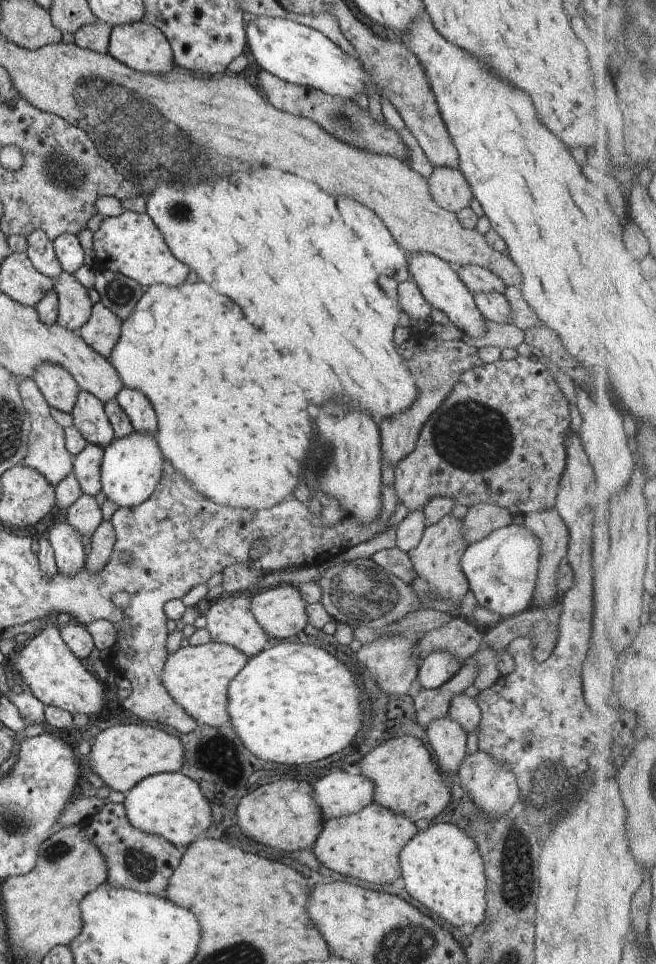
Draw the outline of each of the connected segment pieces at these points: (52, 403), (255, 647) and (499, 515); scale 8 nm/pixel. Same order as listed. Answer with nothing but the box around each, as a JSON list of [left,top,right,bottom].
[[32,364,81,414],[206,592,270,658],[464,502,514,544]]

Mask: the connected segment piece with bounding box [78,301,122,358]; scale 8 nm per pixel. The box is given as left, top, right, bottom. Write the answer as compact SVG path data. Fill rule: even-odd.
M99 301L93 305L88 322L78 332L98 354L108 358L120 340L122 320Z

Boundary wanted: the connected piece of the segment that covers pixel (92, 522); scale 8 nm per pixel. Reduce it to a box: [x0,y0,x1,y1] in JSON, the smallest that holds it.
[66,494,102,537]

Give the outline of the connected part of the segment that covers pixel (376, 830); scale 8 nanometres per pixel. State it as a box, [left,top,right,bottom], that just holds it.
[311,802,419,886]

